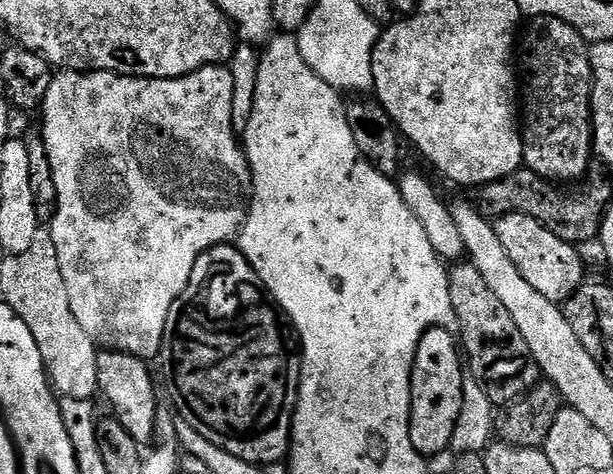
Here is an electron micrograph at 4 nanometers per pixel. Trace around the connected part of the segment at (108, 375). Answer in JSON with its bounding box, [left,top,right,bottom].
[96,350,160,445]

